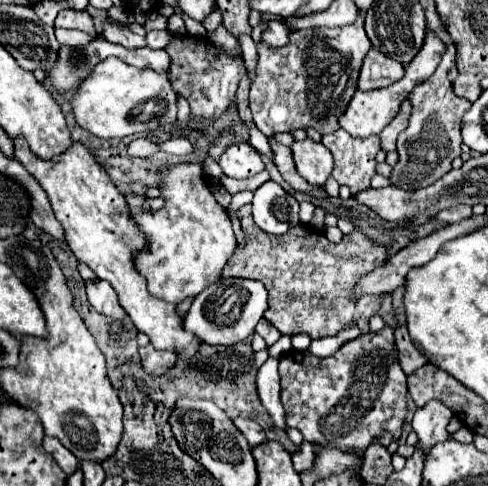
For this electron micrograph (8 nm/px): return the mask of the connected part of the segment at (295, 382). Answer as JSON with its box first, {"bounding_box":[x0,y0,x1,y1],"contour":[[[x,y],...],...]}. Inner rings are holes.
{"bounding_box":[279,326,407,454],"contour":[[[387,326],[381,332],[369,332],[347,342],[327,358],[315,358],[307,350],[291,350],[279,360],[279,376],[287,426],[297,428],[309,442],[339,446],[341,450],[357,450],[363,454],[375,438],[381,438],[381,444],[389,446],[391,440],[401,436],[401,424],[407,414],[407,376],[397,362],[393,330]]]}

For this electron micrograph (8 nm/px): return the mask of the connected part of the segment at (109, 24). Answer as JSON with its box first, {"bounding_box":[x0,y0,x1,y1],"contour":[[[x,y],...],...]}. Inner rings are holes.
{"bounding_box":[103,20,145,48],"contour":[[[103,20],[103,38],[107,38],[109,42],[119,42],[125,48],[141,48],[145,46],[145,38],[139,34],[133,34],[129,28],[125,28],[125,24],[119,24],[115,20]]]}

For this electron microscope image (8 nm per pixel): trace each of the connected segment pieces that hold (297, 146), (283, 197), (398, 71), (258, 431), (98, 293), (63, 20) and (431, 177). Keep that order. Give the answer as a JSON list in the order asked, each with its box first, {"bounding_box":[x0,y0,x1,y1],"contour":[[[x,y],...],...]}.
[{"bounding_box":[291,138,333,186],"contour":[[[305,138],[305,140],[295,140],[291,144],[291,152],[293,152],[297,172],[309,184],[323,186],[333,170],[331,150],[327,146],[323,146],[321,142]]]},{"bounding_box":[253,180,299,236],"contour":[[[269,180],[255,190],[253,220],[263,232],[281,236],[299,224],[299,204],[277,182]]]},{"bounding_box":[359,50,405,90],"contour":[[[369,50],[361,74],[359,74],[359,90],[377,90],[377,88],[387,88],[401,80],[405,74],[405,66],[379,50]]]},{"bounding_box":[233,418,265,446],"contour":[[[235,418],[233,422],[235,422],[235,426],[243,432],[243,436],[247,438],[247,442],[249,442],[251,446],[257,446],[257,444],[263,444],[263,442],[265,442],[265,432],[263,432],[263,428],[261,428],[255,420]]]},{"bounding_box":[85,280,127,320],"contour":[[[97,280],[97,282],[87,282],[85,286],[87,286],[87,298],[97,312],[101,312],[113,320],[127,318],[127,314],[123,312],[121,304],[119,304],[119,298],[109,282]]]},{"bounding_box":[55,8,95,36],"contour":[[[65,8],[59,12],[59,16],[55,18],[55,26],[57,28],[71,28],[71,30],[83,30],[87,34],[95,36],[95,26],[93,20],[89,16],[87,10],[73,10],[73,8]]]},{"bounding_box":[391,44,471,190],"contour":[[[453,44],[447,46],[435,74],[429,80],[415,86],[415,90],[409,94],[409,100],[413,102],[413,114],[407,130],[403,130],[397,138],[399,162],[393,166],[393,174],[391,174],[393,186],[399,186],[403,190],[425,188],[437,182],[441,176],[445,176],[451,170],[451,162],[457,156],[461,156],[461,120],[463,114],[471,108],[471,102],[459,98],[453,92],[453,86],[447,80],[451,68],[455,68]]]}]

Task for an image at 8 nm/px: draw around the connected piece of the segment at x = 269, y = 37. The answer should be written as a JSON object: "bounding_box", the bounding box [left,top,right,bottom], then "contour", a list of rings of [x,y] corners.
{"bounding_box":[261,20,289,48],"contour":[[[275,20],[269,22],[267,30],[261,36],[261,42],[265,42],[271,48],[279,48],[279,46],[287,44],[287,40],[289,40],[289,30],[285,26],[281,26],[279,22],[275,22]]]}

